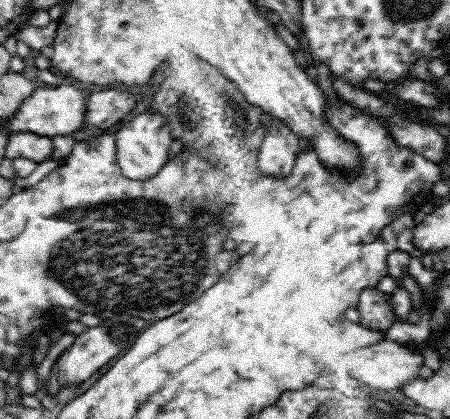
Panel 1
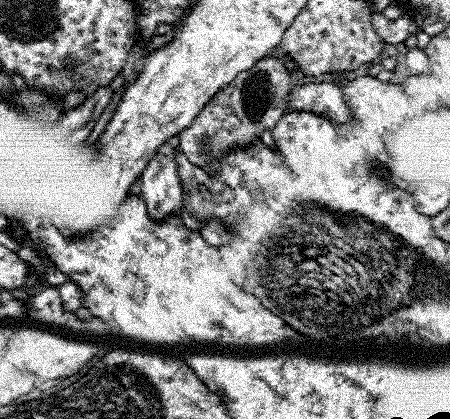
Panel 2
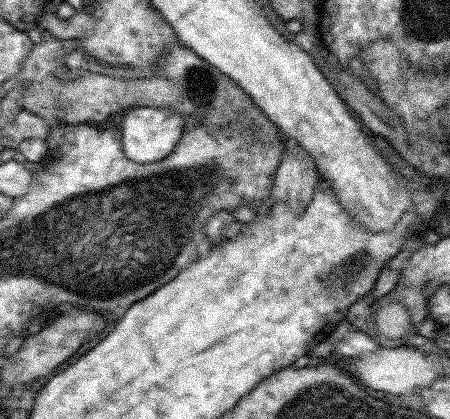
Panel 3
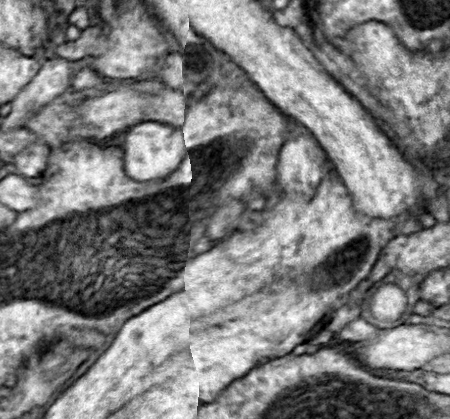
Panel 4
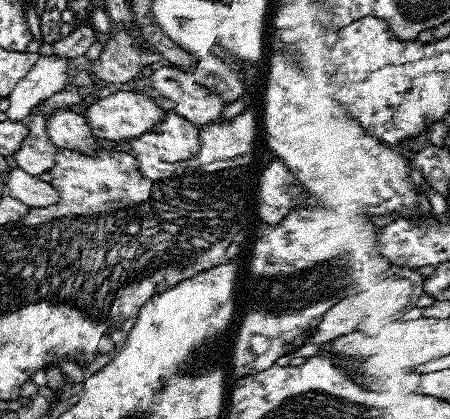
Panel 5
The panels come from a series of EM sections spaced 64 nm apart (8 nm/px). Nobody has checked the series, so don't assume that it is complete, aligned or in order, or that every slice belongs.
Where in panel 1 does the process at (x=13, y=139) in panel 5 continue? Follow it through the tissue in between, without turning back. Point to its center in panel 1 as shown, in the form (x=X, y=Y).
(x=27, y=146)

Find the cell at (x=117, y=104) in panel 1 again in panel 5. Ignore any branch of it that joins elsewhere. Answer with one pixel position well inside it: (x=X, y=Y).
(x=190, y=100)

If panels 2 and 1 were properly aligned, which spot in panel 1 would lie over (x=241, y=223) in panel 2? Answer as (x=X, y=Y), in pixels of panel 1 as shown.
(x=210, y=218)

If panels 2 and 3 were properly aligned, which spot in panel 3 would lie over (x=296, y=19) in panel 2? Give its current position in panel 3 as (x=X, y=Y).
(x=162, y=17)

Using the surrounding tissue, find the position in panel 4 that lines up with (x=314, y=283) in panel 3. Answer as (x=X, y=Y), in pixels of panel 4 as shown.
(x=320, y=270)

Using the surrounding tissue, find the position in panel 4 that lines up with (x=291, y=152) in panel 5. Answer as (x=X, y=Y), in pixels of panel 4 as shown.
(x=318, y=127)

